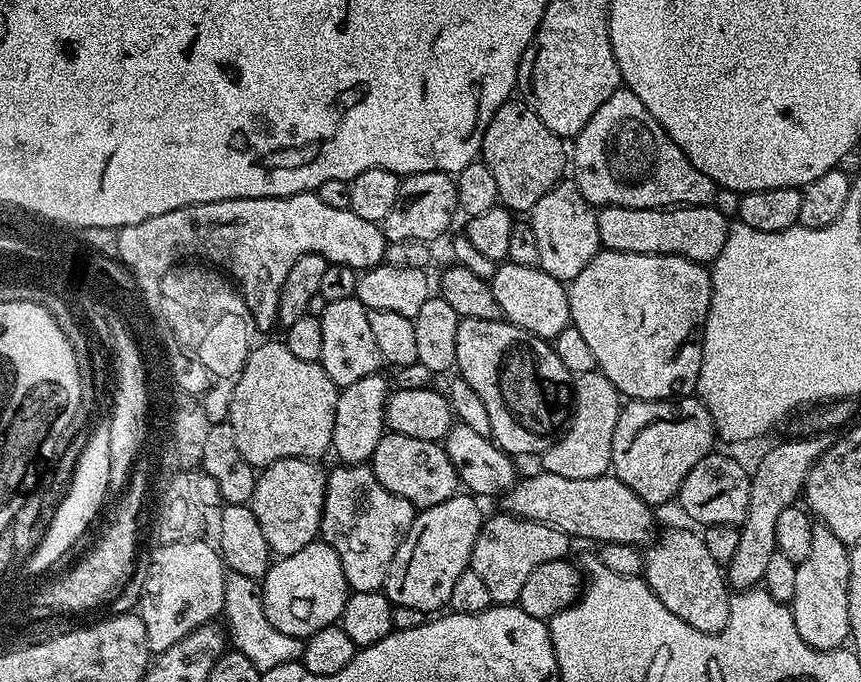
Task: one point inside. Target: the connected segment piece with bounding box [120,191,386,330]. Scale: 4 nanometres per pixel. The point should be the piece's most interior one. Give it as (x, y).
(256, 241)

